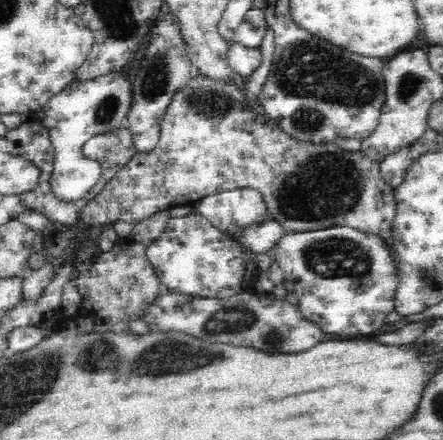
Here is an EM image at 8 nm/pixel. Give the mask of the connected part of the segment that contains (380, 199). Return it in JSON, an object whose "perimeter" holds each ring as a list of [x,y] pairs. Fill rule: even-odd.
{"perimeter":[[[193,71],[192,78],[173,94],[168,109],[160,118],[156,146],[152,150],[137,151],[115,178],[88,201],[80,212],[80,220],[91,226],[120,220],[133,225],[161,210],[244,188],[262,195],[268,217],[277,220],[286,232],[333,226],[349,226],[377,235],[392,230],[394,189],[385,181],[378,161],[368,158],[361,150],[349,151],[335,143],[320,144],[294,138],[280,129],[260,107],[250,105],[244,94],[243,80],[237,76],[228,80],[214,79]]]}

